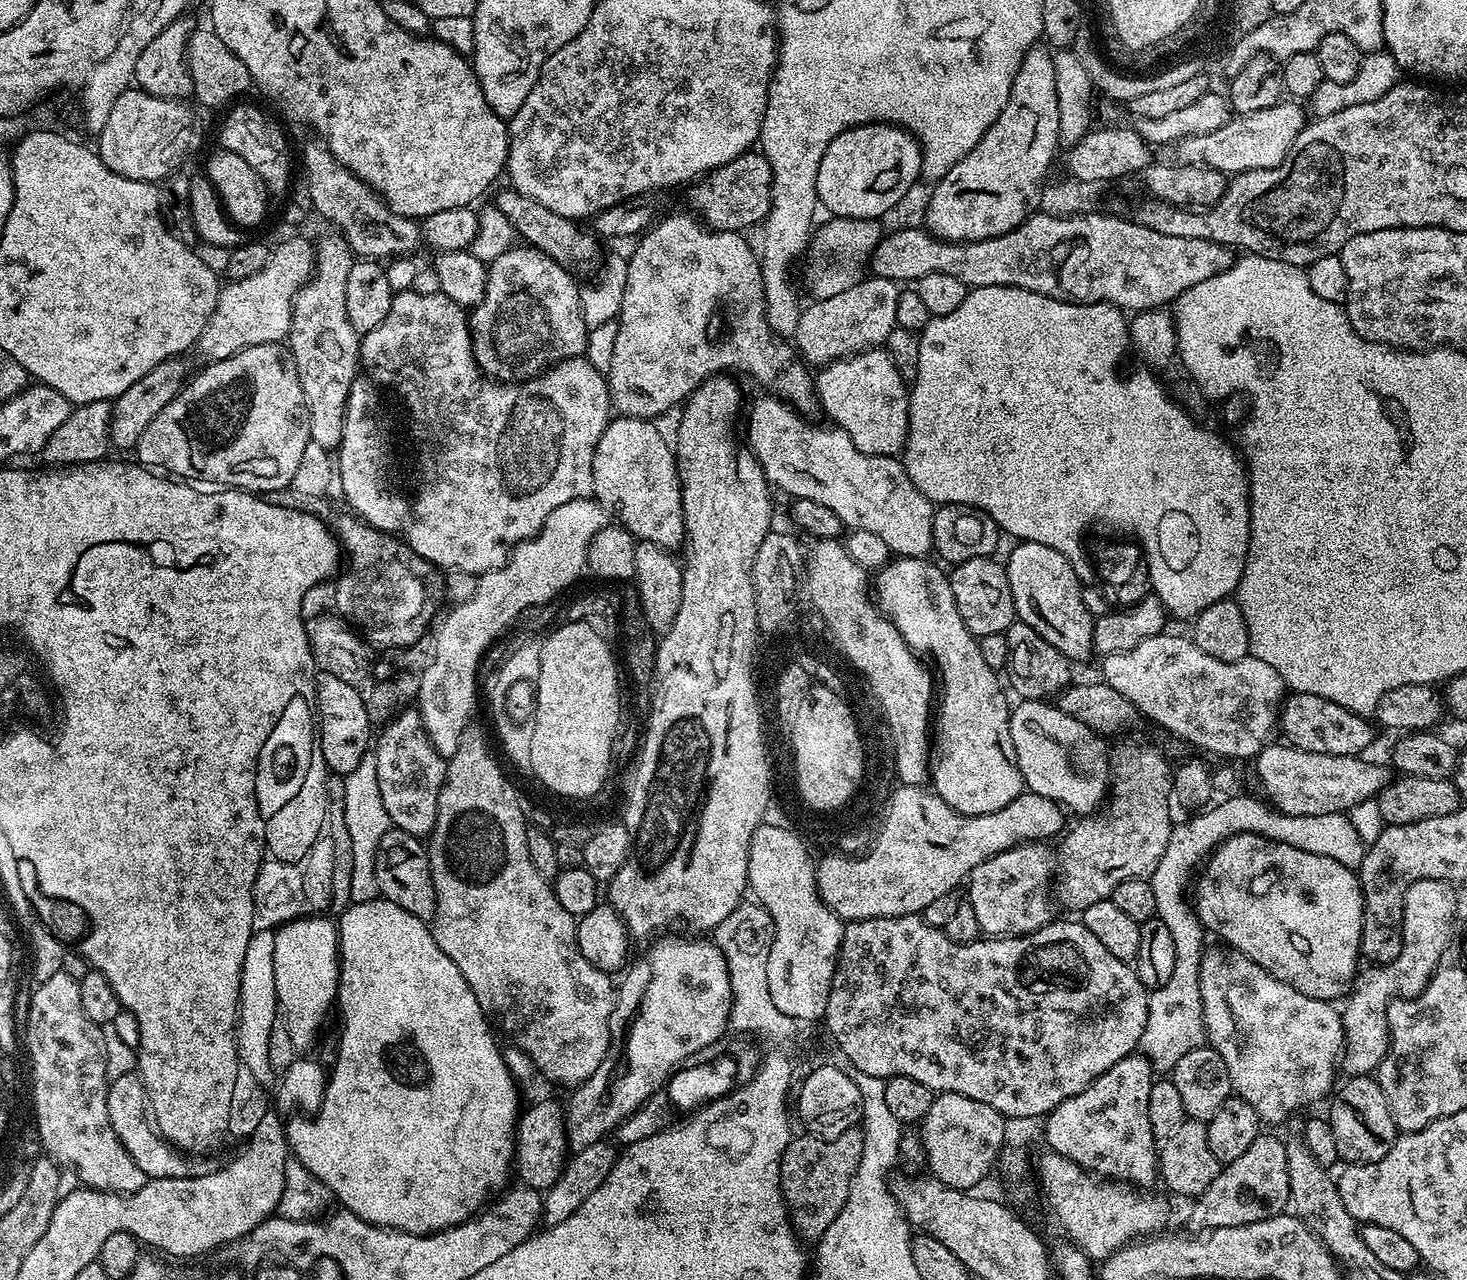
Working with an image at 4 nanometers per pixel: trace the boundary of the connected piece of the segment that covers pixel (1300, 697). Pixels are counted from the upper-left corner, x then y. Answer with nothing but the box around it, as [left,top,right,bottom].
[1278,692,1372,756]

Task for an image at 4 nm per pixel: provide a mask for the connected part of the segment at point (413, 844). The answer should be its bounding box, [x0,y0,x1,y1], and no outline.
[376,828,436,922]

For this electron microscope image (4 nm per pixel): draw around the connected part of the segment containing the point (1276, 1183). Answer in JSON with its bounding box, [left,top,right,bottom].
[1192,1134,1290,1230]

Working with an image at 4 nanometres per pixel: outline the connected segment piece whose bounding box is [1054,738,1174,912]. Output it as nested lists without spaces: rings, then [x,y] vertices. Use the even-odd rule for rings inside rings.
[[[1136,738],[1124,741],[1118,748],[1114,766],[1110,768],[1111,798],[1101,813],[1091,817],[1079,819],[1063,835],[1061,839],[1058,862],[1059,867],[1055,882],[1054,896],[1061,904],[1070,909],[1083,912],[1094,902],[1109,899],[1118,883],[1130,878],[1147,879],[1158,866],[1174,825],[1174,818],[1170,812],[1172,804],[1173,779],[1172,766],[1169,766],[1163,754],[1152,744],[1142,742]]]

